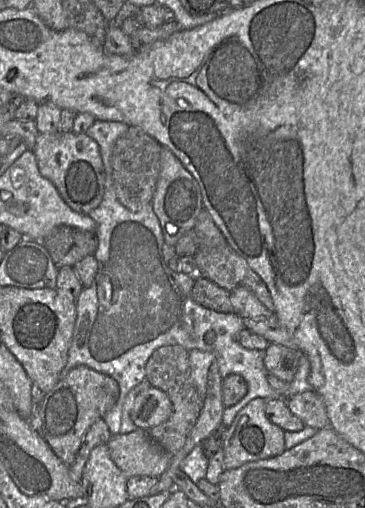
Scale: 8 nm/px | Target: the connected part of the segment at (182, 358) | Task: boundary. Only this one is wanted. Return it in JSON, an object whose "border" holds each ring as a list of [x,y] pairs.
{"border":[[[180,345],[158,348],[146,363],[146,379],[153,387],[164,391],[172,402],[172,413],[162,424],[147,430],[152,440],[171,456],[176,455],[185,445],[187,438],[201,413],[203,402],[191,376],[189,351]]]}

